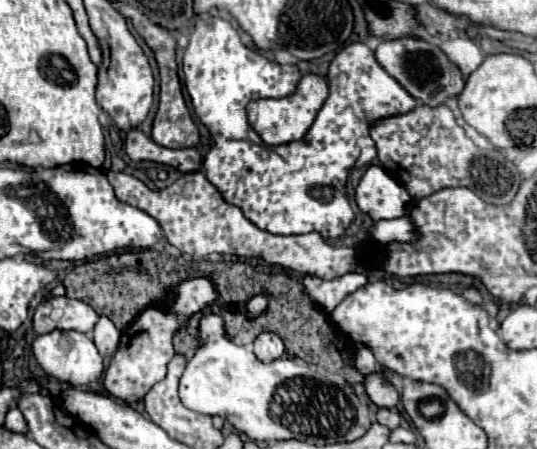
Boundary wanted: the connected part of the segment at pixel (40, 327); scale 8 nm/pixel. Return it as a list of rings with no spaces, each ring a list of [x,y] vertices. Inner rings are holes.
[[[50,297],[42,301],[34,313],[34,331],[38,335],[50,333],[54,329],[74,329],[80,333],[90,333],[98,319],[100,315],[84,301],[70,297]]]

